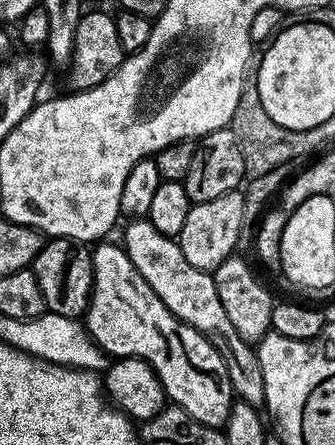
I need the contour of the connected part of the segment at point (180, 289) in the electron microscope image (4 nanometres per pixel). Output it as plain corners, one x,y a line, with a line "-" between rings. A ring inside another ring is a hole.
133,217
125,227
123,246
127,257
139,269
143,281
155,289
155,297
167,305
167,309
176,319
191,325
223,357
223,365
227,365
227,377
233,386
234,396
240,402
261,409
265,407
265,386
263,385
263,369
259,369
257,348
252,343
243,341
231,325
223,304
219,302
219,293
215,289
215,281
210,272
195,269
187,257
183,257
180,242
172,235
159,233
155,225
149,223
148,218

